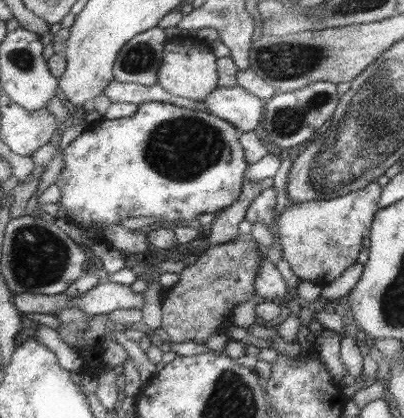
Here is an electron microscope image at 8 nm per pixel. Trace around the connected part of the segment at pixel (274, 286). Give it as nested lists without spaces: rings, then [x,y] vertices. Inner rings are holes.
[[[262,251],[262,270],[258,274],[256,294],[267,302],[285,305],[290,298],[289,288],[277,267],[268,261],[265,253],[266,251]]]

